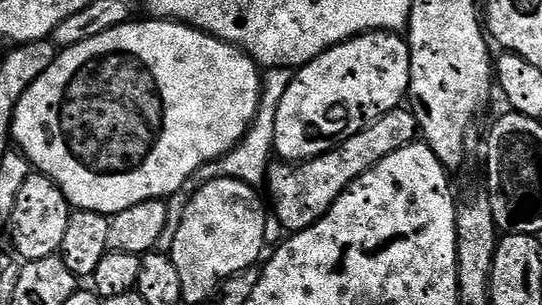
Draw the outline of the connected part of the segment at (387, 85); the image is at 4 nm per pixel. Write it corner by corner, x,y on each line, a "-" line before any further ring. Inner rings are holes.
398,32
362,33
327,49
317,59
295,70
295,78
281,98
276,117
274,156
283,163
312,161
331,149
338,149
353,135
404,104
411,88
411,49

